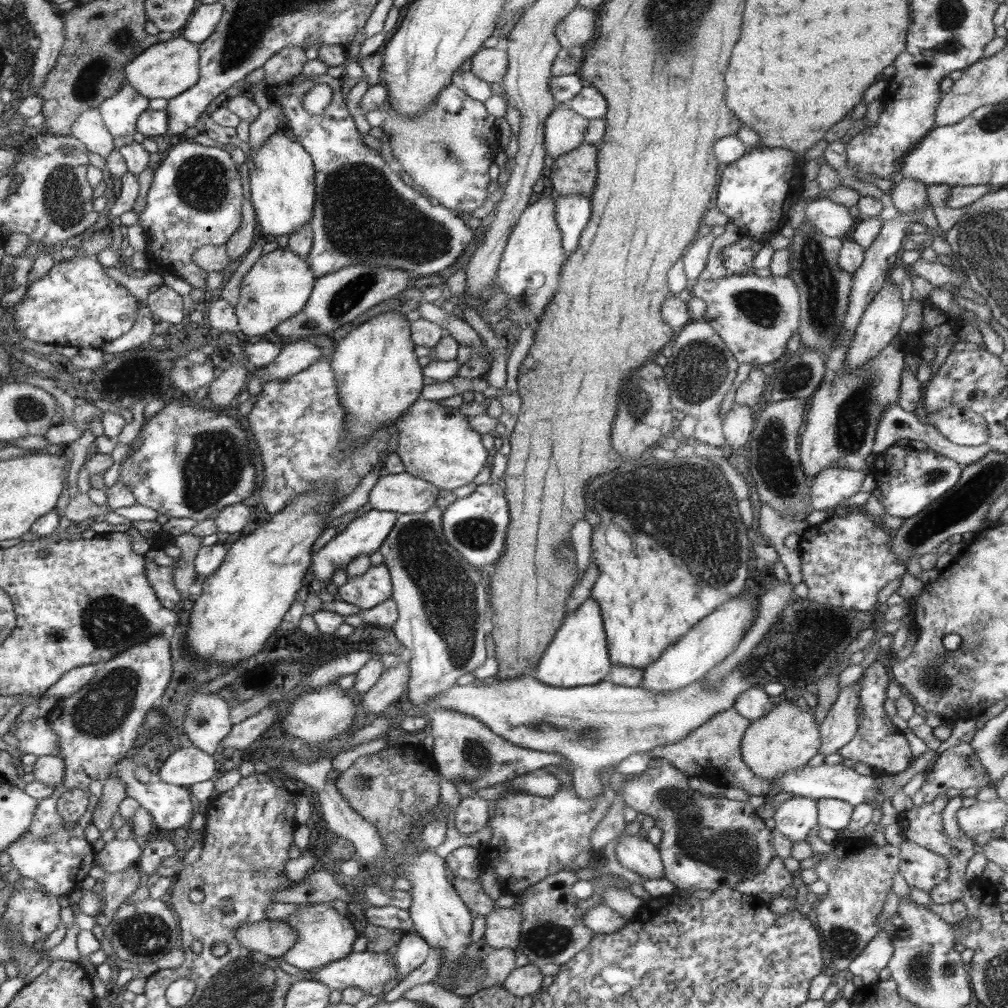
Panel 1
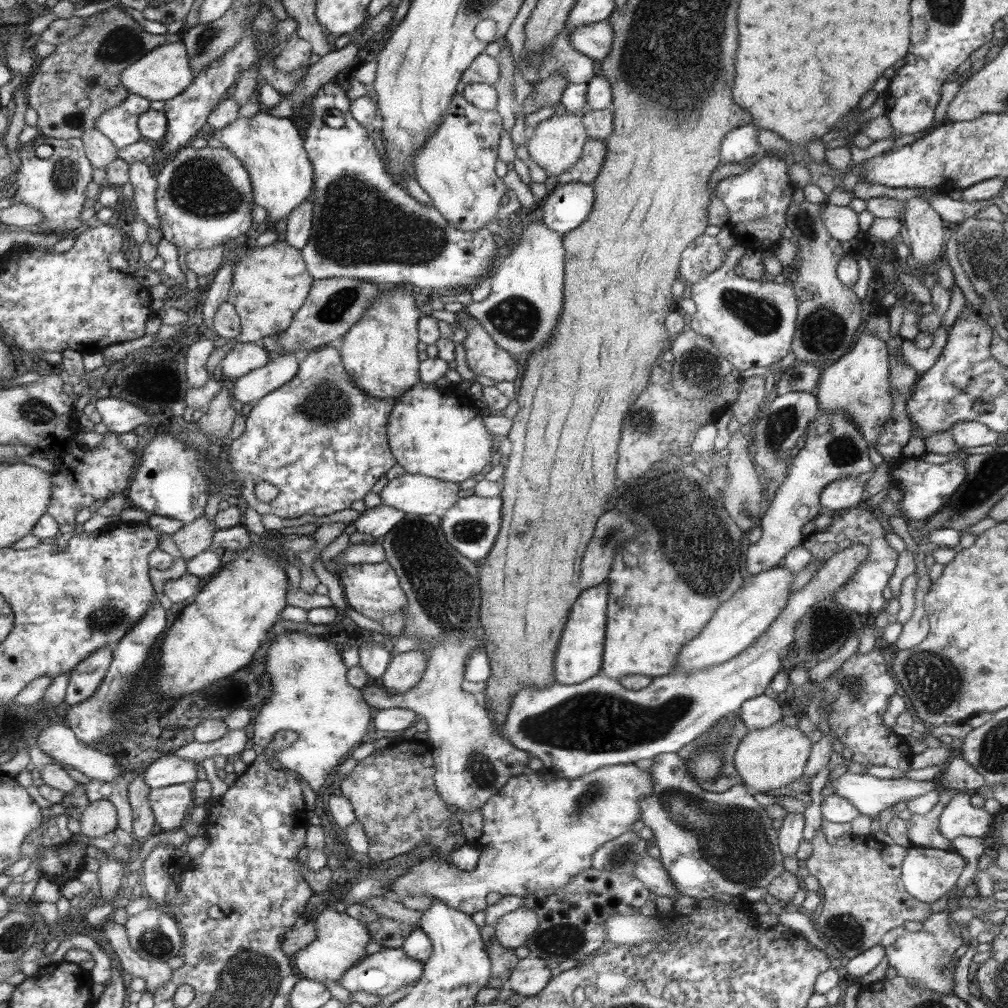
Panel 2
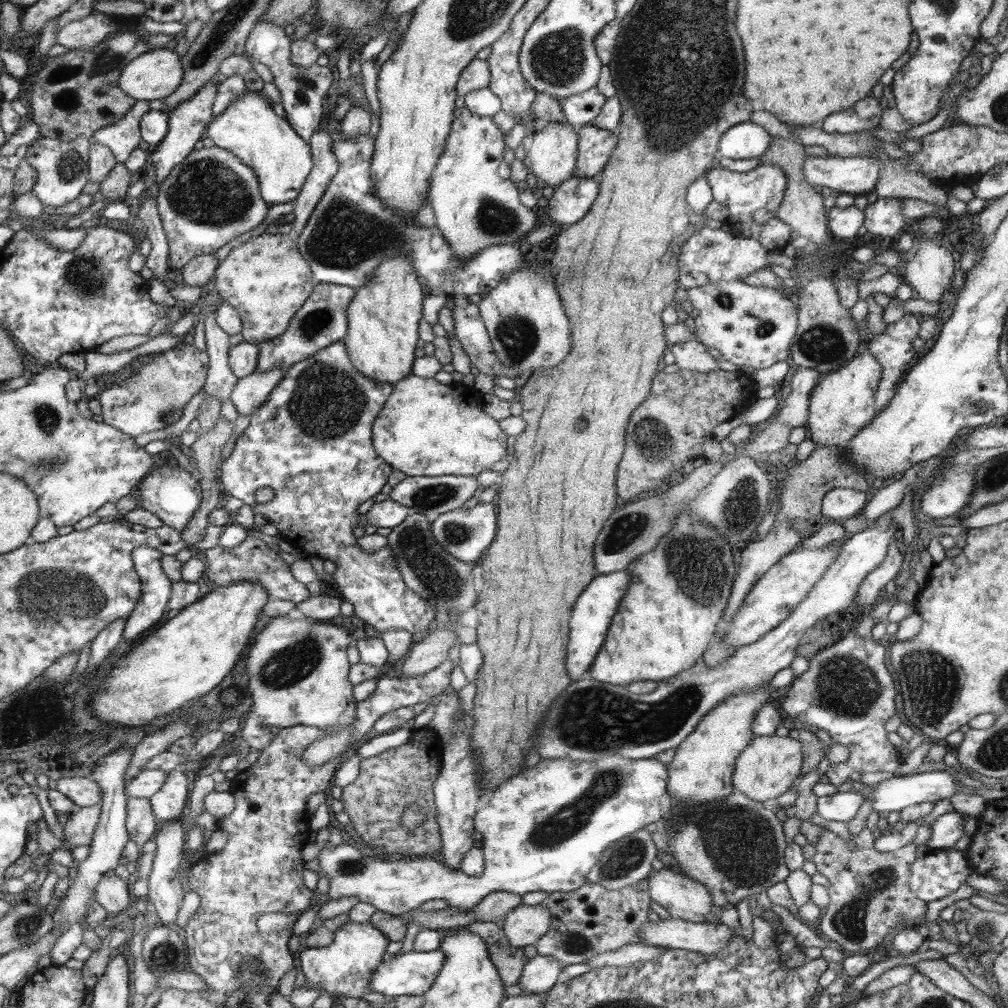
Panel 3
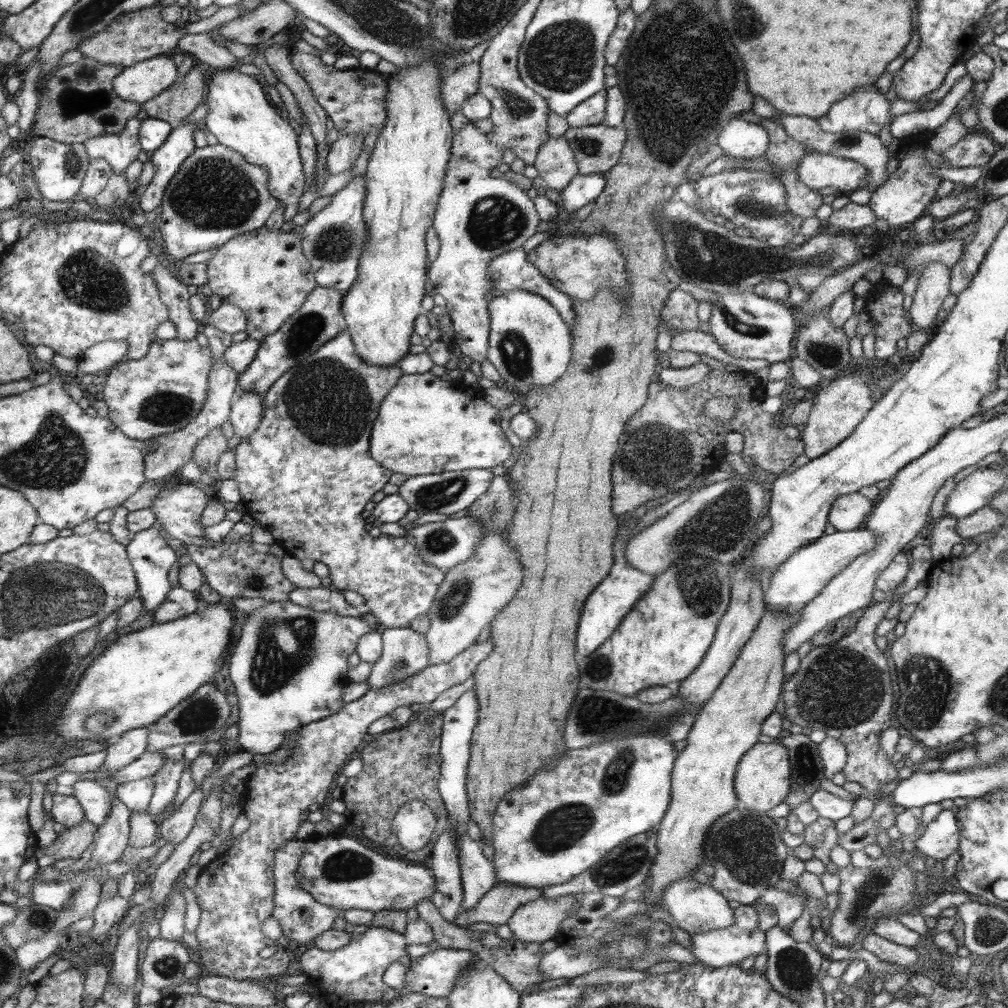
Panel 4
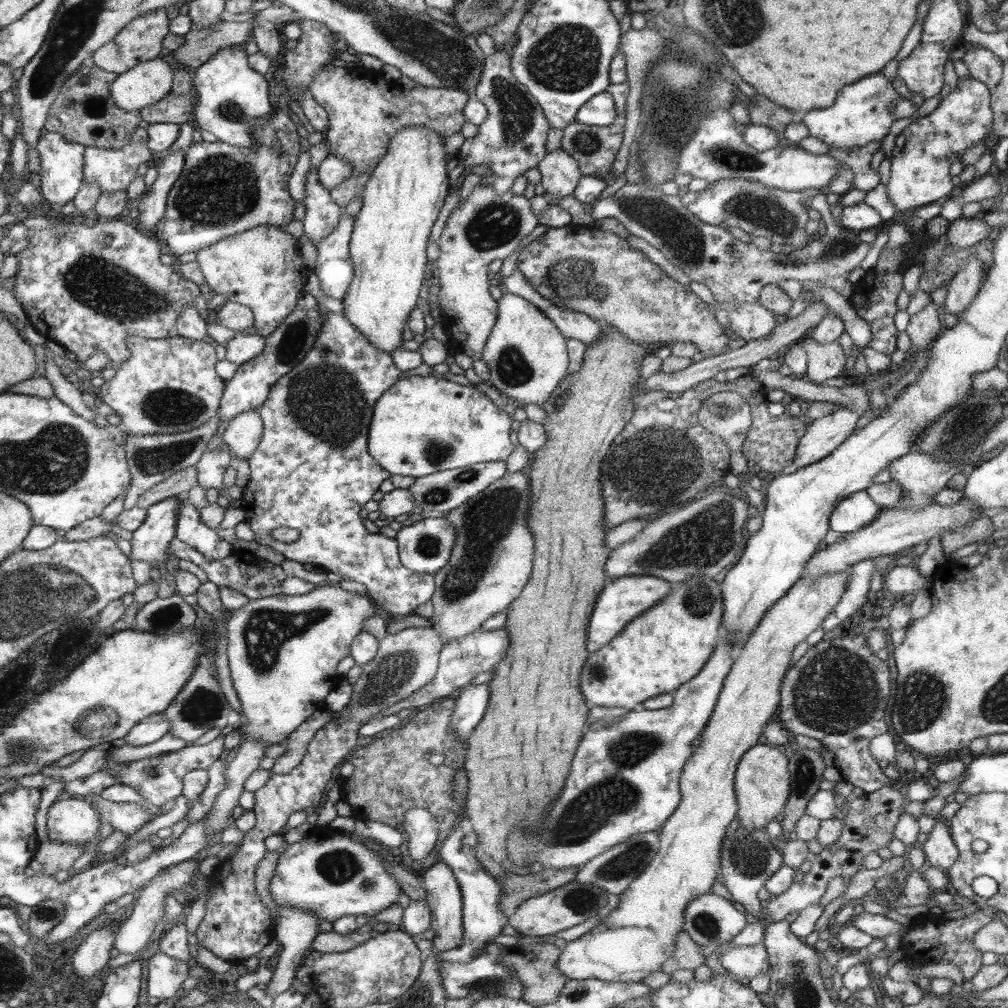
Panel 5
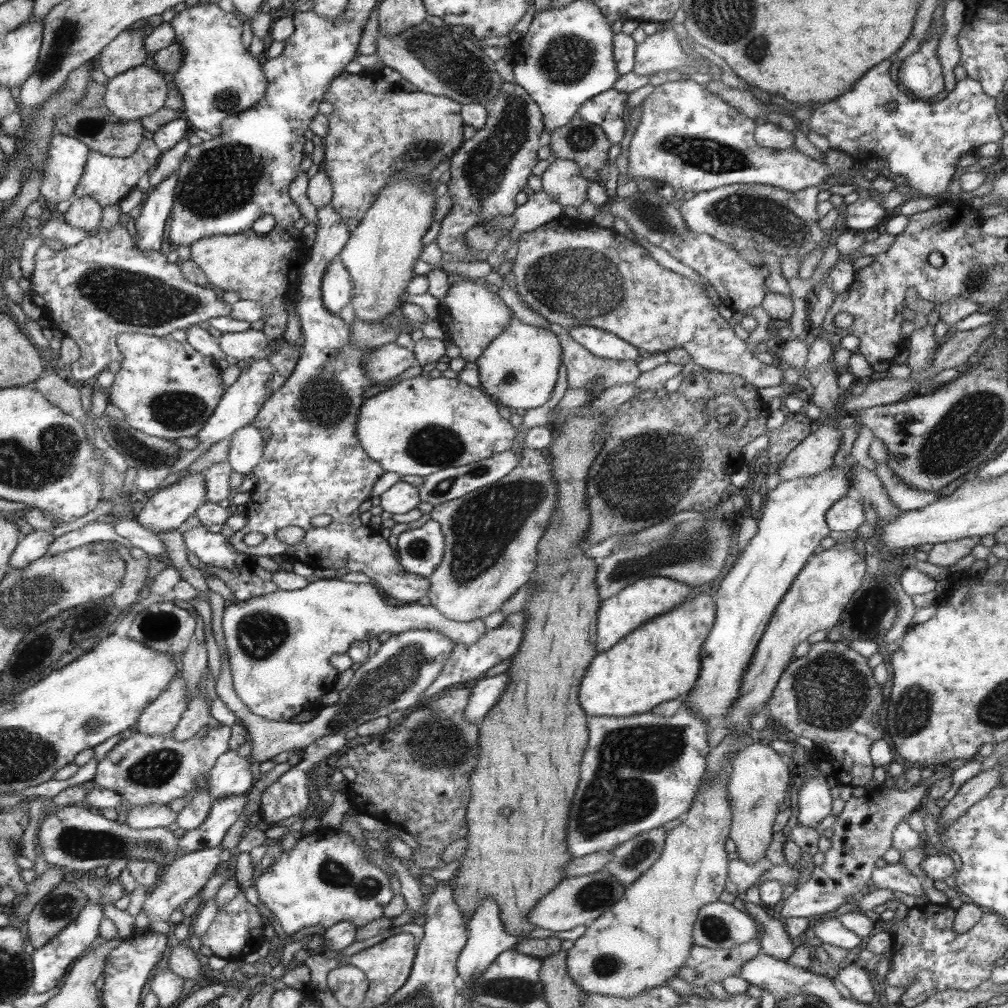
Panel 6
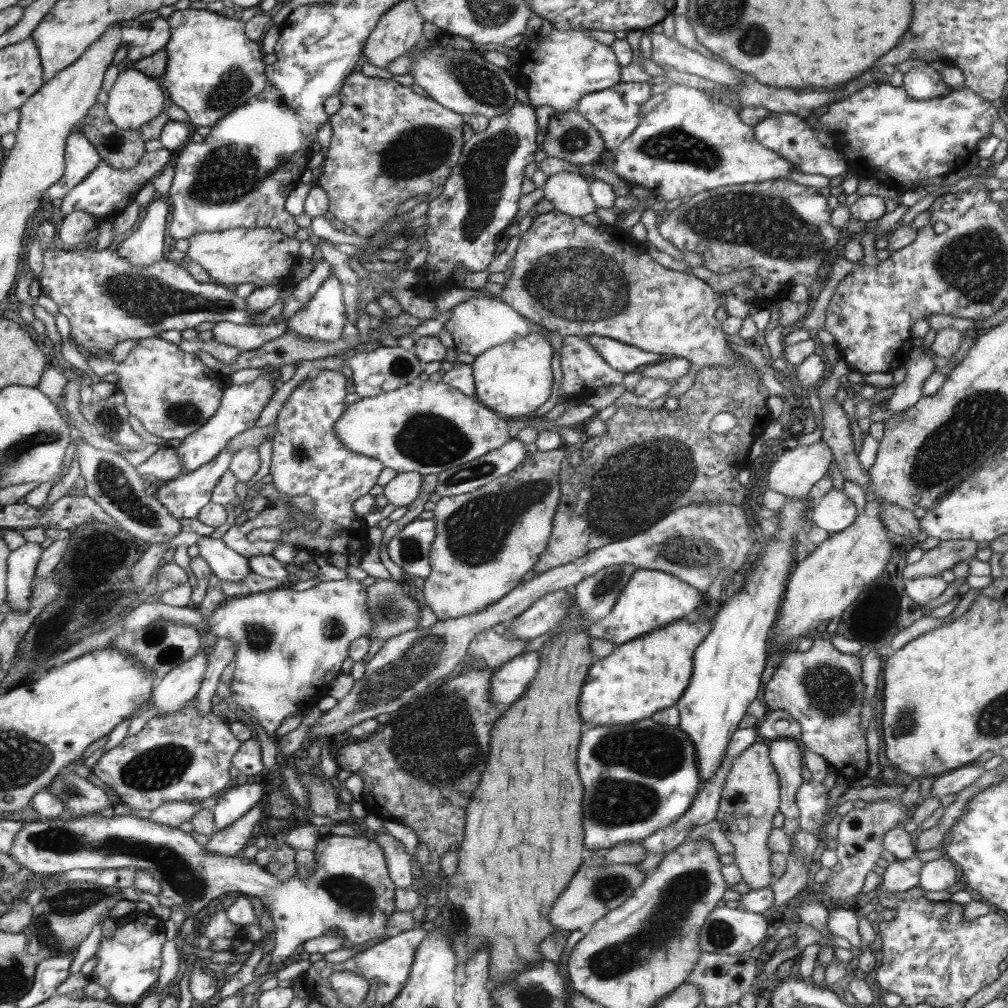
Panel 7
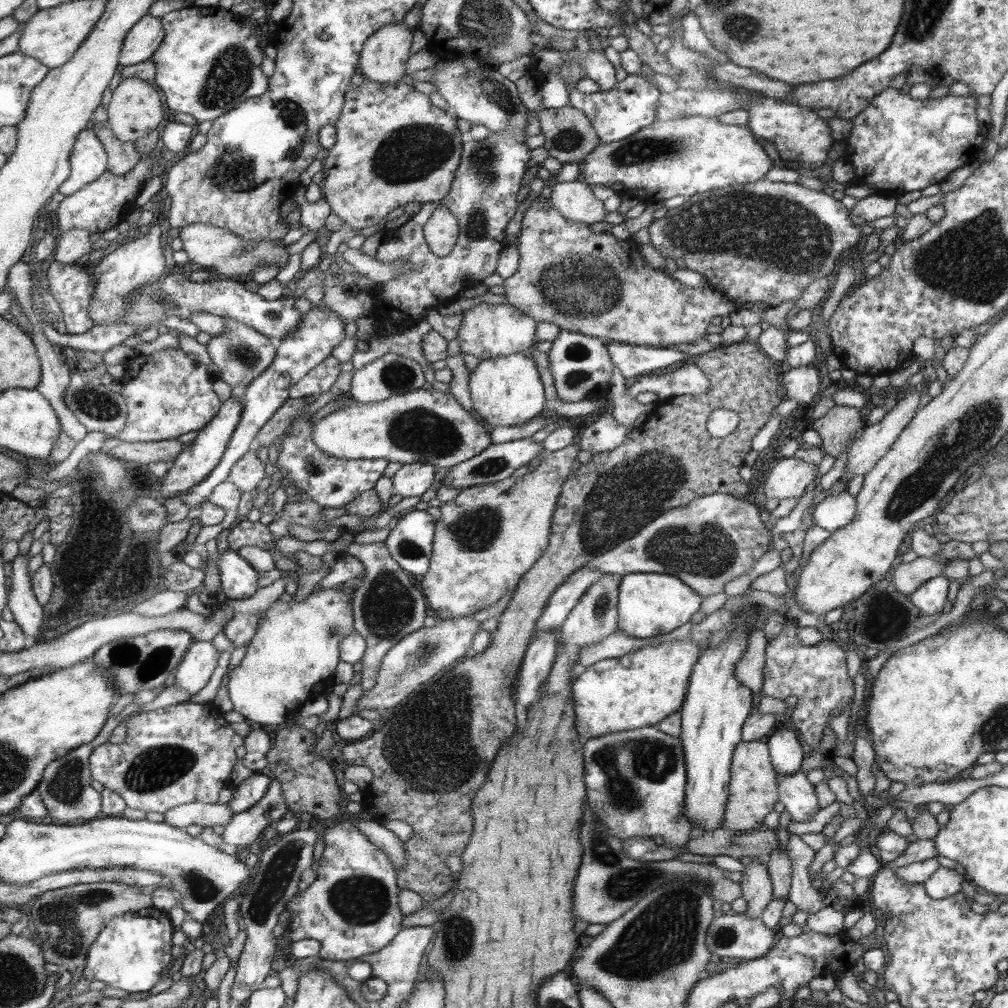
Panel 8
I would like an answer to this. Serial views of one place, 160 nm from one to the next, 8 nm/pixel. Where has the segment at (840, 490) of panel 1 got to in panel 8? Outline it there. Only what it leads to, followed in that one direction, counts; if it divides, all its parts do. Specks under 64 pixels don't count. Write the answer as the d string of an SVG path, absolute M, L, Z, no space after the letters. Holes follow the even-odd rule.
M851 492L830 494L813 510L813 520L831 533L846 526L855 517L857 501Z

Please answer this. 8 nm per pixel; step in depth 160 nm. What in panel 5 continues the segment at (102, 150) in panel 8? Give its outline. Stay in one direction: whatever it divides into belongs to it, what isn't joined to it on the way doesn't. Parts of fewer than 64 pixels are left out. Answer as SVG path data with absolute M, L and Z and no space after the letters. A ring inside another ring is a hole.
M44 132L36 145L42 162L40 174L40 192L50 203L66 204L74 200L78 190L83 188L86 147L80 143L65 139L63 135Z

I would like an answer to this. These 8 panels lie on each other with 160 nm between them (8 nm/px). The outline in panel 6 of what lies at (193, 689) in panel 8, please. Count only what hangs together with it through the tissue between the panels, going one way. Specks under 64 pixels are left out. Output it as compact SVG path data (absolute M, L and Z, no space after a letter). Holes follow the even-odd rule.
M180 675L164 689L163 693L143 711L136 730L149 734L161 735L172 732L183 713L187 710L187 682Z

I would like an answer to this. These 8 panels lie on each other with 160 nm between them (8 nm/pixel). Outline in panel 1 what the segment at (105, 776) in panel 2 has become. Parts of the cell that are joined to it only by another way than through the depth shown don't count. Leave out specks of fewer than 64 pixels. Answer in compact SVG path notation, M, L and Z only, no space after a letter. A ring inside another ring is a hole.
M46 717L26 720L25 724L17 722L17 719L15 719L15 722L11 723L9 731L14 724L20 724L18 725L18 732L16 732L16 738L20 740L20 745L15 749L11 749L16 768L22 764L22 756L24 755L34 754L38 757L59 754L59 738ZM123 758L115 766L115 776L124 783L126 787L127 796L140 803L140 807L145 808L154 819L154 824L162 830L176 830L176 828L189 829L190 826L184 826L184 824L190 824L192 820L192 793L187 787L176 786L174 784L166 784L160 780L156 780L150 784L140 782L136 778L135 768L137 765L130 758Z

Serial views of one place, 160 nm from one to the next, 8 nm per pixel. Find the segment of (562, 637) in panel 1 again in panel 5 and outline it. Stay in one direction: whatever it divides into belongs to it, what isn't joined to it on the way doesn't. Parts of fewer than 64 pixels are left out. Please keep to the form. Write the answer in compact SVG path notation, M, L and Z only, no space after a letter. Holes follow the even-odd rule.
M623 576L606 582L591 614L587 630L587 649L596 652L606 646L629 622L668 596L673 589L672 585L673 583L657 576Z

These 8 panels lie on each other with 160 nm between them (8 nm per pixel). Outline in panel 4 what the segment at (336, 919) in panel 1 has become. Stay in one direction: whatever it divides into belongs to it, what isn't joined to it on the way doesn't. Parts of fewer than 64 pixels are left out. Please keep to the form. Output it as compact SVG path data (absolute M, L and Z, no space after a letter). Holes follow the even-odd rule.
M371 927L364 934L353 936L350 943L338 950L328 952L309 946L302 956L298 958L302 971L315 984L319 984L332 996L340 998L340 1004L354 1006L358 1002L388 1003L393 1001L399 992L386 986L382 982L382 976L390 964L401 963L406 967L412 965L412 960L406 951L407 938L398 931L388 930L382 927Z

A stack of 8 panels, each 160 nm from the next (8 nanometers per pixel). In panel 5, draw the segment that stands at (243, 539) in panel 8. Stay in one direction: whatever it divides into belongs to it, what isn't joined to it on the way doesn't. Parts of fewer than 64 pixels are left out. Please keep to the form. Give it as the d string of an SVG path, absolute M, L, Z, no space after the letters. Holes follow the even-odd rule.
M312 164L306 179L306 196L303 204L303 234L313 242L328 236L338 227L343 207L336 204L335 199L331 197L331 191L323 186L318 170L312 167ZM320 307L320 309L323 311L323 317L326 318L326 321L323 322L322 329L319 330L318 340L315 342L314 348L312 348L311 352L304 357L304 360L297 365L289 367L287 373L276 381L267 401L257 409L258 415L260 415L260 419L263 423L263 436L260 440L260 444L258 444L258 449L254 451L252 457L247 461L251 470L250 480L248 480L248 484L243 488L242 498L238 505L246 511L245 522L250 524L250 528L252 529L252 532L254 532L254 542L264 544L264 546L270 546L270 548L274 549L276 552L280 552L280 554L284 555L287 560L294 560L302 565L311 564L314 568L323 569L327 573L334 572L334 574L338 574L338 576L341 576L344 580L355 580L356 582L365 584L367 595L379 606L380 611L387 617L392 618L397 615L410 615L413 614L413 610L417 606L428 602L428 600L434 596L436 588L435 575L426 574L425 572L418 573L412 571L408 567L404 567L402 560L399 558L399 543L397 540L395 538L386 537L380 532L370 534L370 532L364 528L362 518L360 518L360 514L358 514L358 512L364 508L364 504L366 504L368 500L372 500L374 492L378 492L380 484L382 484L384 480L390 479L392 475L391 471L384 470L384 468L380 467L370 454L370 423L374 417L373 410L379 398L399 380L402 370L395 365L395 361L391 357L391 354L374 346L368 338L364 336L363 331L361 331L347 315L336 314L335 312L328 310L327 307ZM279 526L299 530L299 539L290 544L276 540L271 535L271 530L274 530Z

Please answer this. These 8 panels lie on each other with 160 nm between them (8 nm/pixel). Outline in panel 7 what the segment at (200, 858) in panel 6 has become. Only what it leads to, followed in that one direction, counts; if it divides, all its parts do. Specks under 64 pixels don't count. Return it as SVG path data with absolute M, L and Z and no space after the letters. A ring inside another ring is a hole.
M264 800L256 803L242 818L211 835L206 845L208 852L222 856L238 855L240 850L244 850L244 846L249 845L248 840L253 836L250 832L260 822L266 805Z

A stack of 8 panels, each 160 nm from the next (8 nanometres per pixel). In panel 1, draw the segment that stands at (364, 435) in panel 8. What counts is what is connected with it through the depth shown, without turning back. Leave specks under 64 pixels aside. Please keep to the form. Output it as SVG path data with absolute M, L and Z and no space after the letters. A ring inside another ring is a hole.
M422 397L416 401L393 426L398 430L396 454L402 460L405 471L416 478L439 487L454 491L464 486L473 486L473 481L482 472L488 450L482 446L482 434L472 430L470 419L456 407L446 407Z

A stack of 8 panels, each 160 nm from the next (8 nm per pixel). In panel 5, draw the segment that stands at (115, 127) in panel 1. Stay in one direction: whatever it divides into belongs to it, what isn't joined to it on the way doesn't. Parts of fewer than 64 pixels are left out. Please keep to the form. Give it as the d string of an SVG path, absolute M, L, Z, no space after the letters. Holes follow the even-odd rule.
M139 127L135 130L132 140L122 148L107 148L106 150L100 146L88 146L85 153L84 173L86 173L85 182L92 184L97 180L101 192L116 192L124 190L130 186L130 182L136 176L136 170L140 164L146 162L154 156L154 151L147 145L150 135L147 130Z

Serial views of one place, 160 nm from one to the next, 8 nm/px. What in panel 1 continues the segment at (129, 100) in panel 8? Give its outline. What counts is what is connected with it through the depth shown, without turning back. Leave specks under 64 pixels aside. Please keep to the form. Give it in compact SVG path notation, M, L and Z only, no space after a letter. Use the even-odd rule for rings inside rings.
M183 36L167 41L159 41L139 54L134 61L126 66L126 84L135 88L146 98L180 97L192 86L199 83L201 70L199 66L199 44Z

